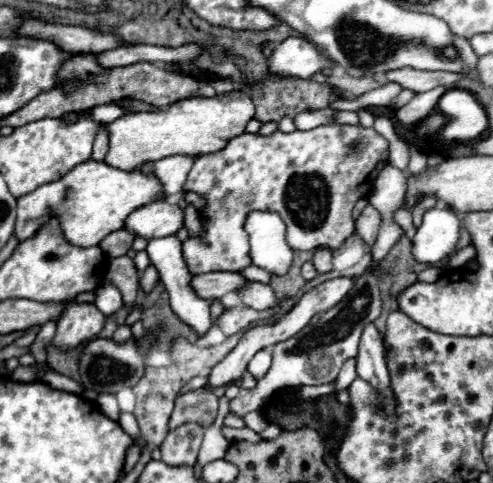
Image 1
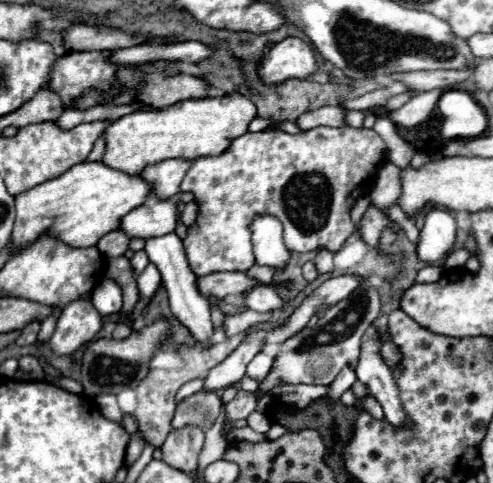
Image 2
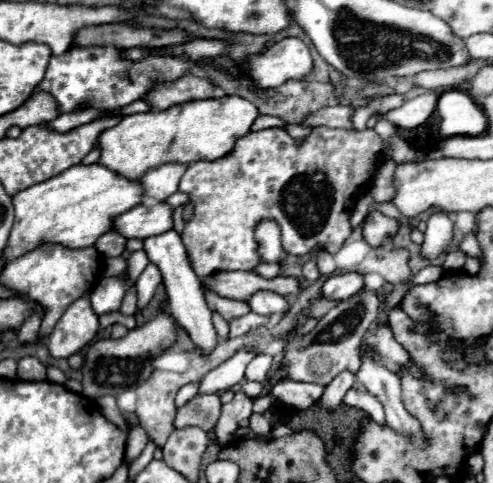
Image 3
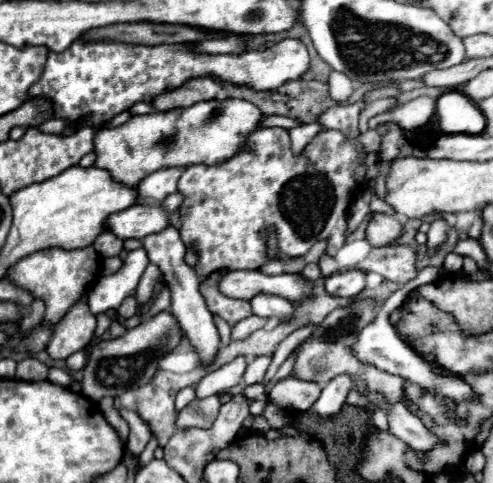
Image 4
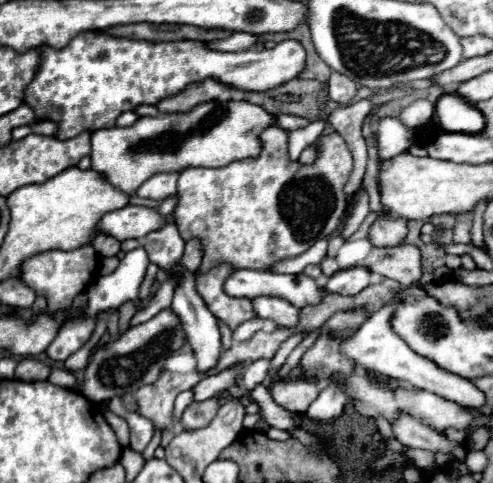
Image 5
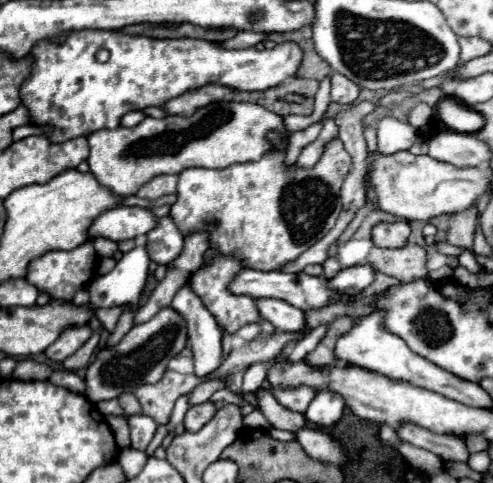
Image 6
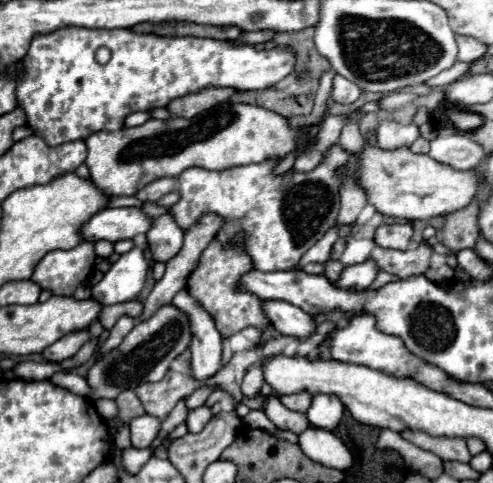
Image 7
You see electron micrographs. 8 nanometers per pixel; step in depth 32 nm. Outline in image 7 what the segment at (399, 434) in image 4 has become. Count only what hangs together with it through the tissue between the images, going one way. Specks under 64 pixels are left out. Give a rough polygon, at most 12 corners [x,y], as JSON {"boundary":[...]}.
{"boundary":[[424,432],[404,438],[442,460],[470,462],[464,440],[432,438]]}

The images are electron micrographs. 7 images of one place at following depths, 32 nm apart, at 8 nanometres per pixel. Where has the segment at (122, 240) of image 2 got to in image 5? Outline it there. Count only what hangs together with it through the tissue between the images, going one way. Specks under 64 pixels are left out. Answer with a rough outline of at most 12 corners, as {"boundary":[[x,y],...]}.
{"boundary":[[98,234],[92,246],[100,256],[116,256],[120,242]]}

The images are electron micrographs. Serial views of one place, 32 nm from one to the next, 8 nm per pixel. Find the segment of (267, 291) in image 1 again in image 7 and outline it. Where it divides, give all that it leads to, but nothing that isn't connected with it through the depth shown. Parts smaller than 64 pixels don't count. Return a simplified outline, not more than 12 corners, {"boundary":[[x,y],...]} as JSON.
{"boundary":[[282,300],[264,302],[272,326],[304,342],[316,322],[302,308]]}

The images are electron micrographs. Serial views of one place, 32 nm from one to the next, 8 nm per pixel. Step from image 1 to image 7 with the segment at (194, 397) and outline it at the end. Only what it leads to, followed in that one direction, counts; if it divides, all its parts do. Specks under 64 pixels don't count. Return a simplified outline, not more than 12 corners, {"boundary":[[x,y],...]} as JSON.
{"boundary":[[208,406],[188,412],[190,432],[202,432],[210,422],[212,412]]}

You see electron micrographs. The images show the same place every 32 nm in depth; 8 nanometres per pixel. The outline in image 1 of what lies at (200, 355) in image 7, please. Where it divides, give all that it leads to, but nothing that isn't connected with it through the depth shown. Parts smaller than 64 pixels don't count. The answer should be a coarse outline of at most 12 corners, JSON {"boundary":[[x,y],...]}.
{"boundary":[[178,236],[148,240],[146,252],[170,294],[172,312],[198,336],[210,302],[192,288]]}

